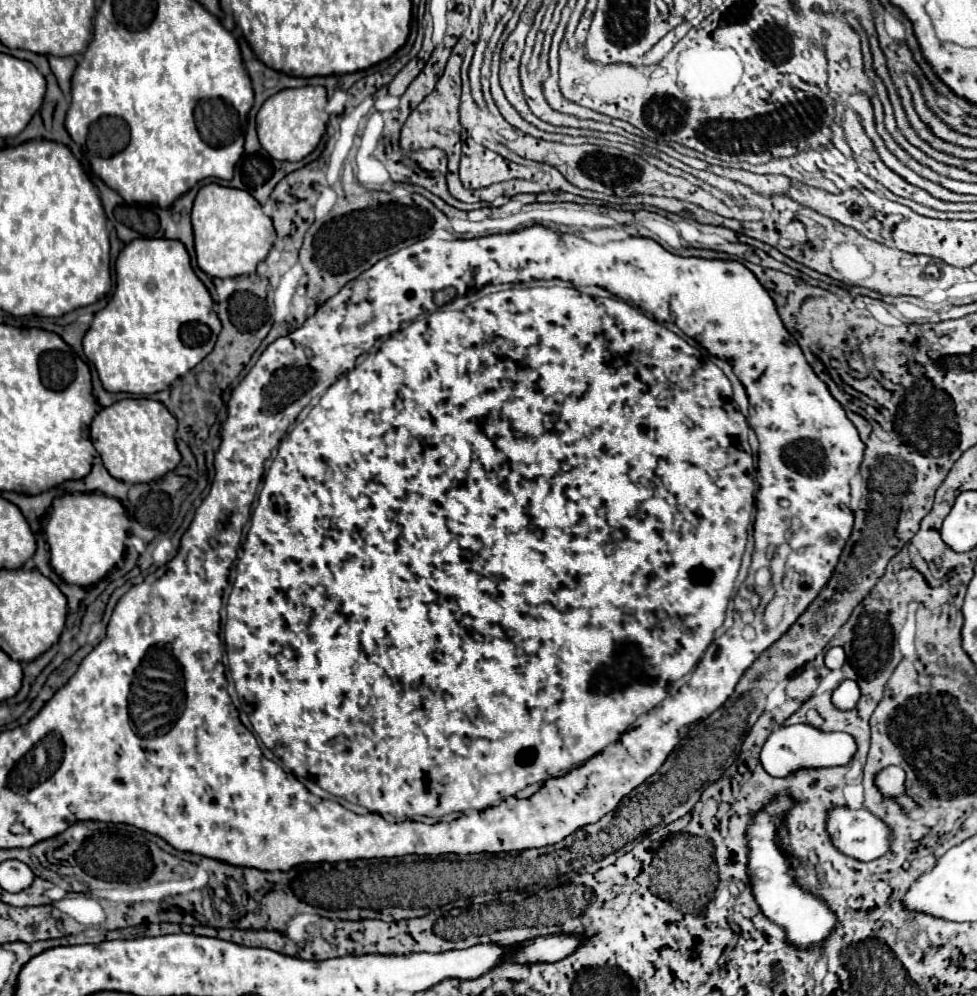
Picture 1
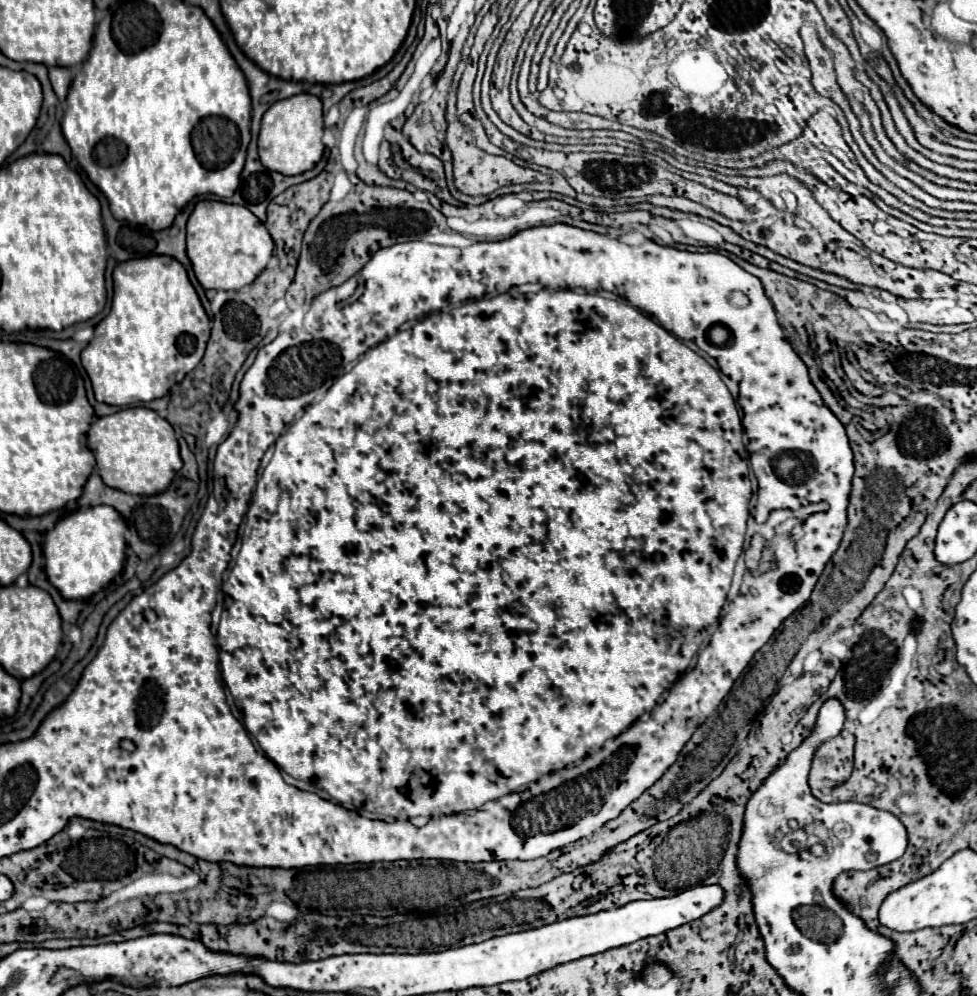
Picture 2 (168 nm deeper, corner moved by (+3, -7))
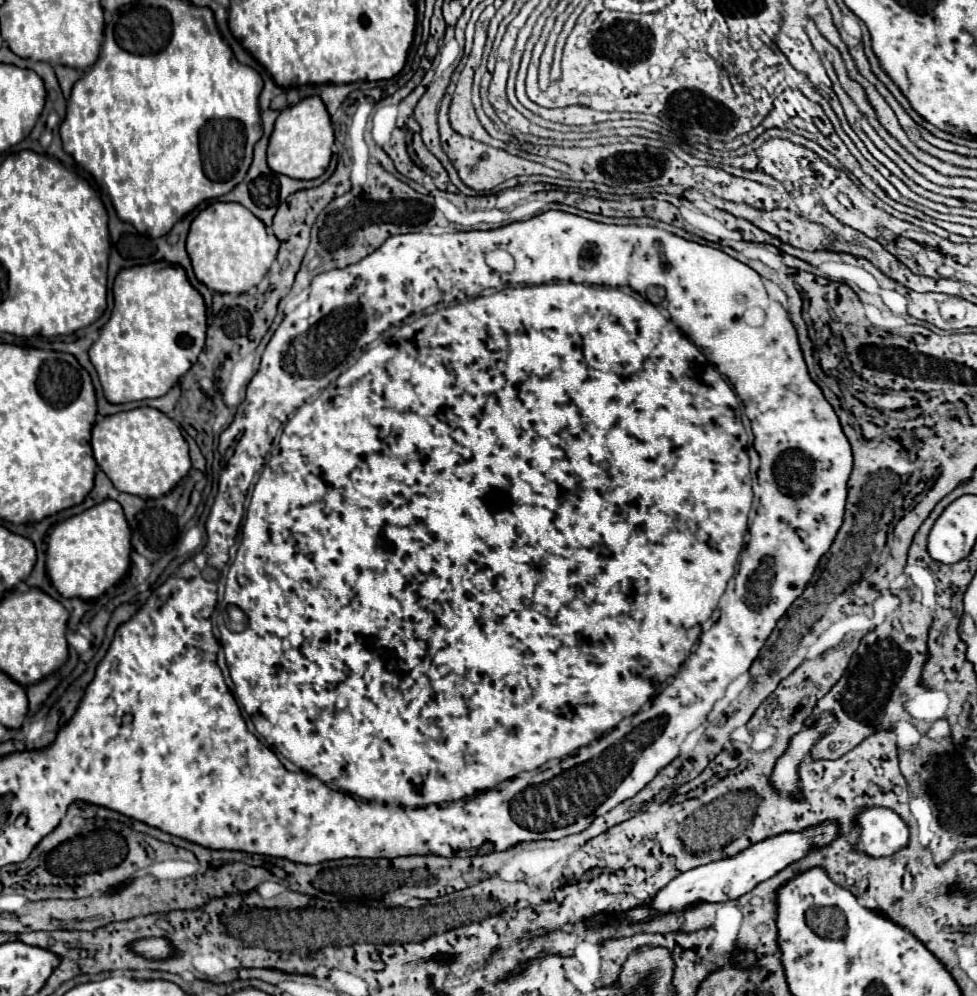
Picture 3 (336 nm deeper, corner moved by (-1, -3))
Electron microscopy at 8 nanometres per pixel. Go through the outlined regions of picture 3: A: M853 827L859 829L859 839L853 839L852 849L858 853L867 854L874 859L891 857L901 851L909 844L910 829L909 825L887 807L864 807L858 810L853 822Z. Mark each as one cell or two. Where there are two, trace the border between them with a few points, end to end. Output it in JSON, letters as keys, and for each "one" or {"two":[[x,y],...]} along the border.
{"A":"one"}

